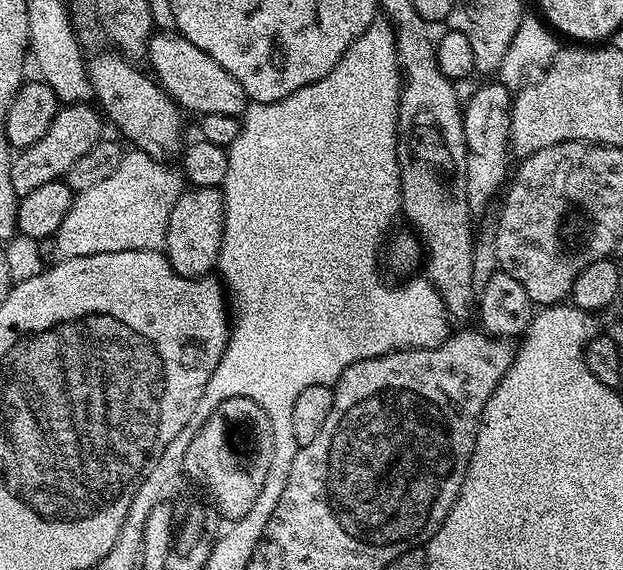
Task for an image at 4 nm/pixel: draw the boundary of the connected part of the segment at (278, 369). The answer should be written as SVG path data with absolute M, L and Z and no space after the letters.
M377 18L346 50L346 54L342 54L342 58L338 58L338 62L330 74L326 74L321 80L316 80L310 86L302 86L302 90L294 90L294 94L290 94L278 102L249 103L247 105L238 138L234 138L234 142L228 147L228 169L222 185L224 233L218 261L218 276L226 289L226 296L230 301L230 312L234 317L234 323L228 333L228 345L210 382L206 382L198 406L190 414L190 422L186 422L186 426L180 428L174 442L170 442L170 446L166 446L166 450L160 455L156 465L152 467L151 473L142 481L140 489L134 494L133 504L124 519L125 525L135 526L140 521L142 511L140 504L149 502L153 497L152 491L165 483L165 477L169 478L176 473L181 459L186 458L188 440L200 426L200 420L204 420L204 417L207 416L208 408L212 408L212 404L216 404L216 396L236 396L236 392L244 392L244 396L256 396L256 400L260 400L260 404L264 404L264 408L268 408L268 412L272 412L272 424L275 425L276 461L272 466L271 475L268 475L266 491L261 492L258 504L278 506L278 498L272 496L270 489L286 486L286 478L290 474L290 462L296 457L298 447L292 429L294 398L298 398L298 394L302 394L302 390L306 390L306 386L335 385L342 373L356 360L378 358L402 349L430 349L440 345L451 335L452 324L445 303L442 302L436 287L427 278L416 274L405 279L408 280L405 284L387 284L383 274L380 273L379 266L376 265L376 255L379 252L381 255L382 252L380 239L384 236L384 228L390 227L392 219L395 216L399 217L402 212L400 207L400 167L396 157L396 123L398 122L401 83L400 63L396 57L396 33L387 19Z

